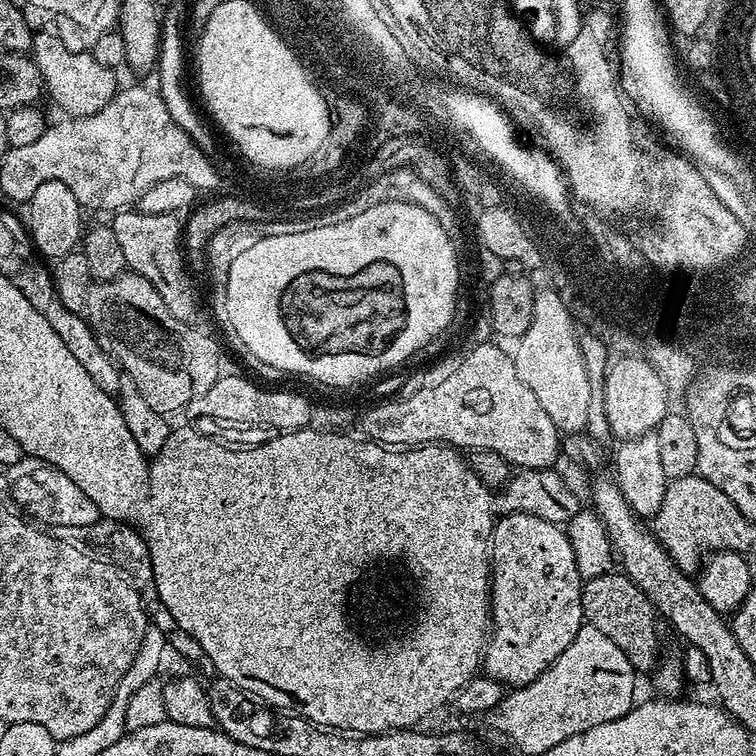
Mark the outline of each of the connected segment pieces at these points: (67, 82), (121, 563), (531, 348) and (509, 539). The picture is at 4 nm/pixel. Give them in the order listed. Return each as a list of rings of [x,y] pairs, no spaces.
[[[37,31],[32,38],[30,55],[38,66],[41,78],[44,79],[47,95],[52,95],[53,102],[69,117],[94,114],[102,110],[102,106],[106,106],[106,102],[113,100],[117,94],[117,73],[113,69],[94,62],[91,51],[66,50],[62,38],[58,38],[53,32]]]
[[[99,519],[96,524],[88,526],[70,526],[63,529],[63,539],[71,540],[73,544],[83,546],[87,551],[97,555],[102,560],[107,560],[113,564],[119,572],[123,572],[124,577],[130,582],[130,586],[140,595],[140,601],[144,607],[144,612],[148,615],[150,624],[157,627],[167,640],[167,647],[177,652],[188,664],[193,664],[197,668],[195,671],[215,673],[214,662],[202,650],[202,645],[190,638],[181,628],[176,627],[174,618],[162,606],[162,598],[158,598],[158,590],[154,586],[154,566],[150,566],[150,550],[142,538],[139,528],[133,528],[131,524],[125,524],[122,520]]]
[[[538,290],[535,296],[534,310],[531,312],[530,326],[526,334],[517,339],[516,350],[512,352],[515,370],[518,378],[530,390],[554,422],[557,431],[562,434],[581,433],[588,424],[590,408],[590,380],[587,377],[585,362],[582,361],[578,332],[575,332],[576,322],[573,315],[564,311],[560,300],[556,298],[556,290]]]
[[[534,514],[501,515],[492,525],[490,555],[492,558],[490,635],[484,649],[482,672],[483,675],[494,678],[497,682],[507,686],[509,689],[520,688],[523,684],[534,682],[534,678],[538,678],[542,675],[542,673],[544,673],[545,670],[548,669],[553,662],[555,662],[558,658],[558,654],[562,654],[562,650],[566,650],[566,646],[570,646],[570,642],[574,642],[574,638],[578,634],[578,630],[584,627],[586,621],[584,619],[584,611],[582,610],[582,579],[578,572],[578,566],[575,565],[574,550],[571,548],[569,533],[565,531],[561,525],[551,524],[550,522],[542,522],[542,518],[534,518]]]

